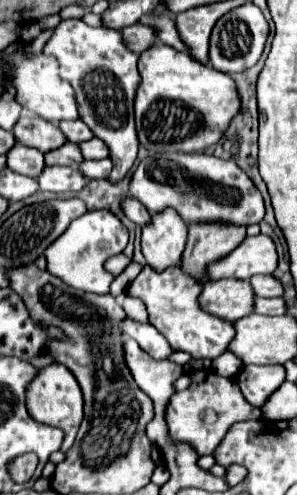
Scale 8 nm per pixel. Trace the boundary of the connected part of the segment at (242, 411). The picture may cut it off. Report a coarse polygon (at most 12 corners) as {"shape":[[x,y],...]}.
{"shape":[[192,372],[172,396],[172,440],[212,454],[232,424],[260,420],[234,380]]}

